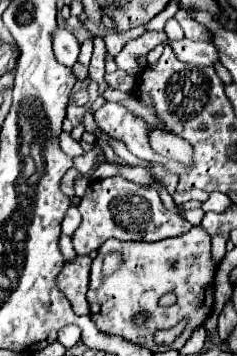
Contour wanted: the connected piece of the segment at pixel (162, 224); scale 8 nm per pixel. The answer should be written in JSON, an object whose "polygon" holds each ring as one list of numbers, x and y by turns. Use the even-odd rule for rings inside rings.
{"polygon":[[123,177,93,181,77,207,83,219,77,231,73,233,73,247,79,255,89,255,91,251,99,249,101,243,109,237,121,241,161,241,167,237,183,235,191,229,189,221,177,219,175,213,163,207,159,193,153,187,145,187]]}

